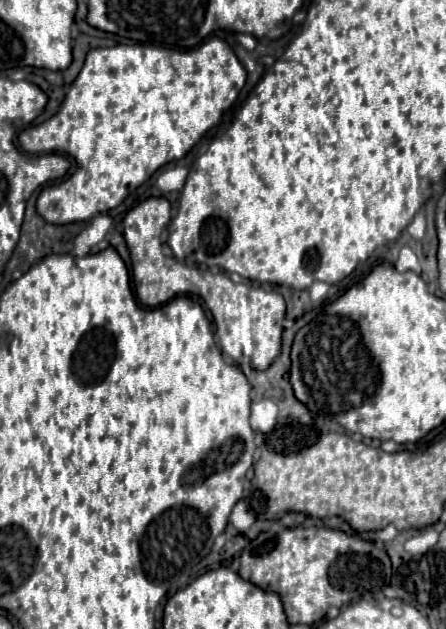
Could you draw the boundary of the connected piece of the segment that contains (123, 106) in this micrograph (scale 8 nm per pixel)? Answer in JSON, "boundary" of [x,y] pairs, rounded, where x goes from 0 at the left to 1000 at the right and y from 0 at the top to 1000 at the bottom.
{"boundary":[[[473,59],[469,65],[451,68],[446,75],[428,78],[428,81],[392,81],[392,78],[370,78],[370,75],[343,75],[343,72],[258,72],[258,75],[217,75],[217,78],[204,78],[191,91],[191,103],[182,110],[182,116],[173,119],[173,126],[159,132],[132,176],[78,199],[78,202],[61,202],[43,211],[43,231],[52,234],[52,240],[61,243],[110,243],[110,240],[123,240],[123,243],[150,243],[159,250],[168,250],[168,259],[173,259],[173,269],[159,281],[150,281],[146,288],[137,291],[123,291],[123,294],[105,294],[87,313],[83,313],[83,339],[110,351],[110,355],[123,355],[123,358],[146,358],[146,355],[164,355],[164,351],[200,351],[209,342],[217,339],[235,339],[240,332],[253,332],[262,329],[298,300],[307,300],[316,291],[325,291],[357,266],[365,266],[370,259],[379,256],[392,256],[392,253],[406,253],[455,215],[460,208],[469,208],[473,202],[482,202],[491,192],[496,192],[496,183],[509,170],[522,170],[522,164],[531,161],[531,151],[536,145],[545,141],[549,135],[549,126],[554,126],[554,113],[545,110],[545,103],[536,100],[536,94],[527,91],[522,78],[491,59]]]}

